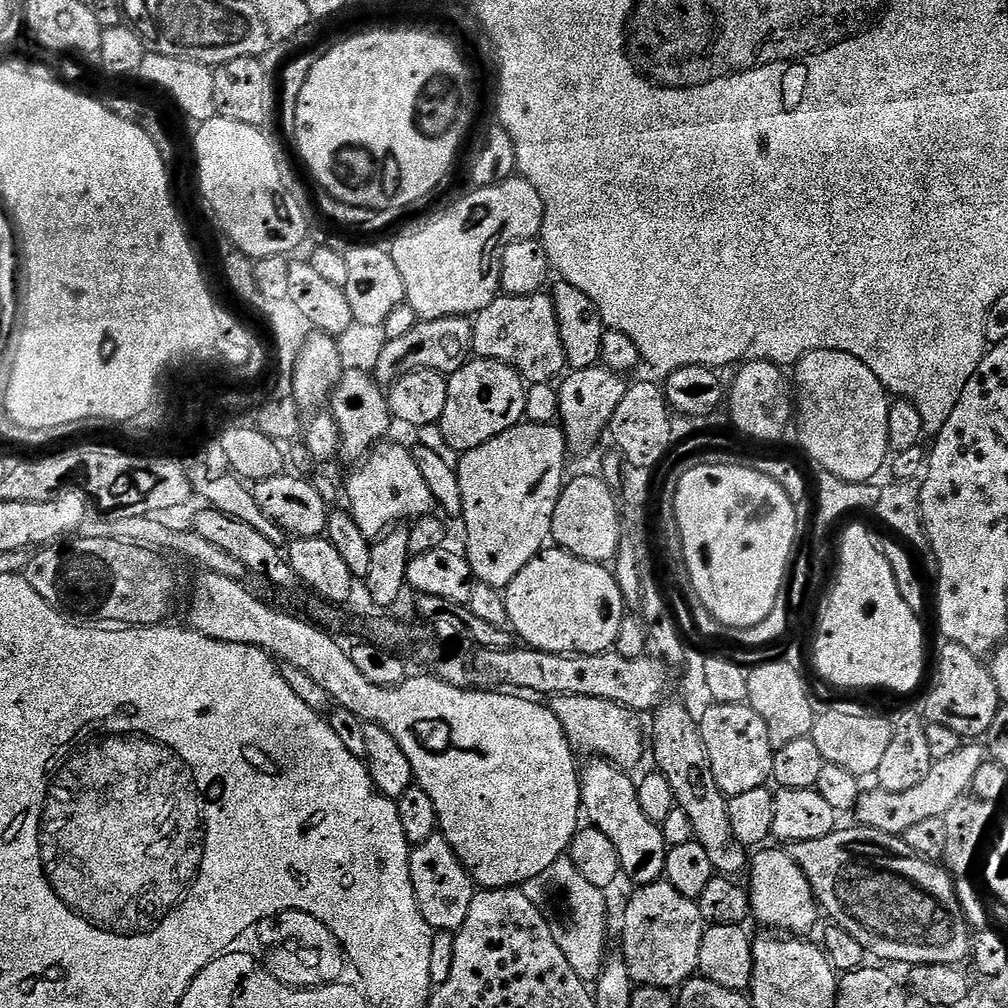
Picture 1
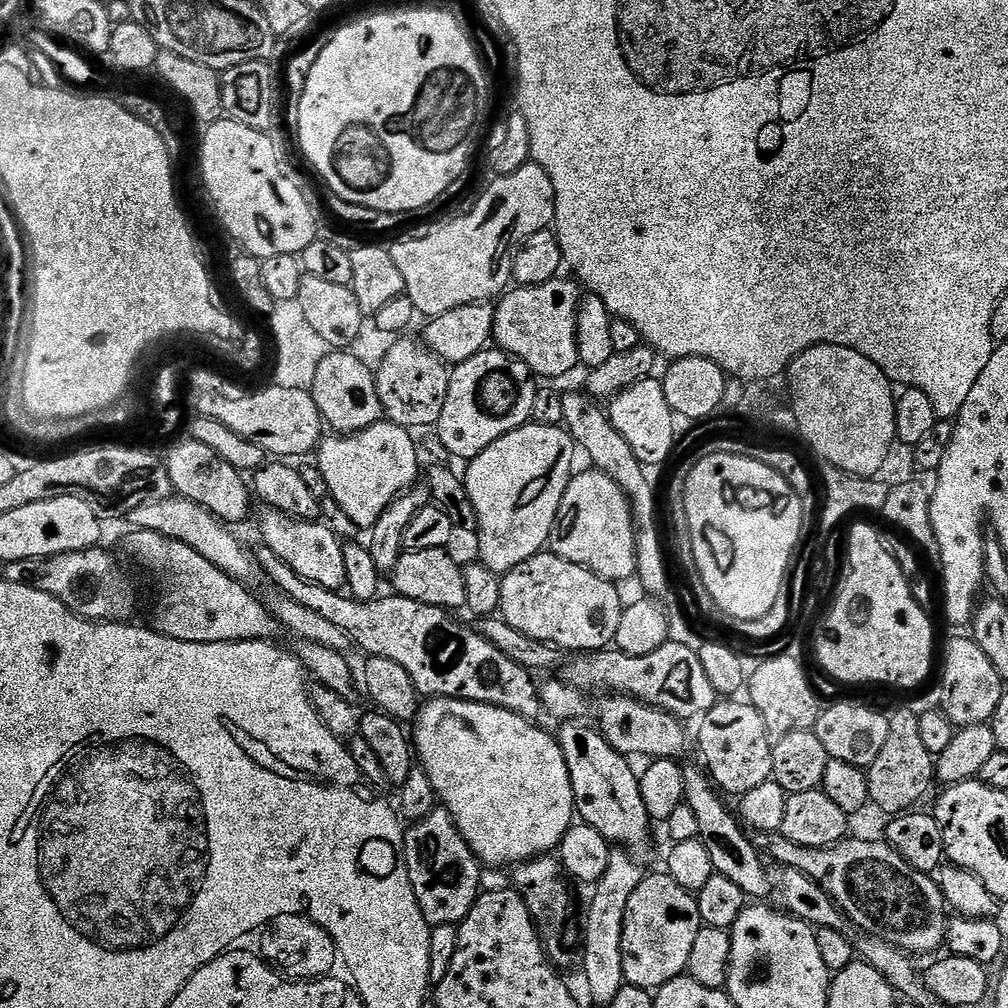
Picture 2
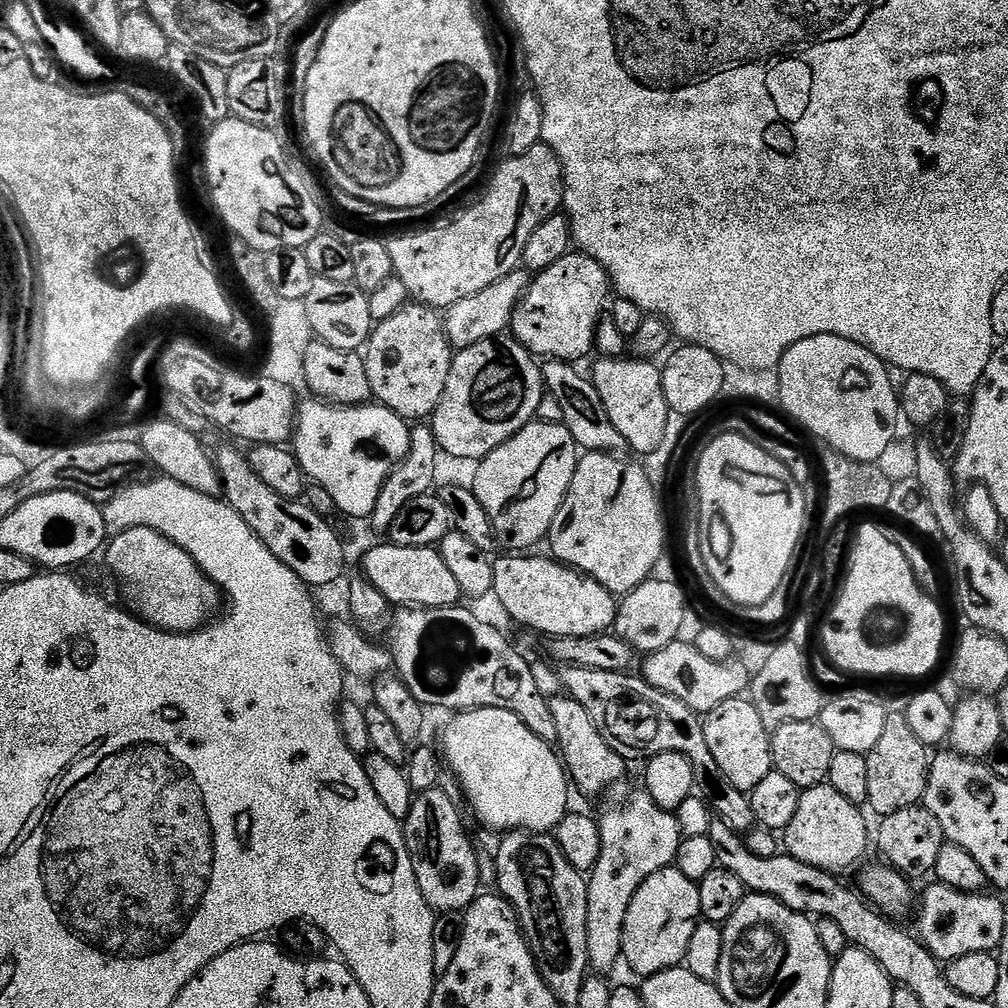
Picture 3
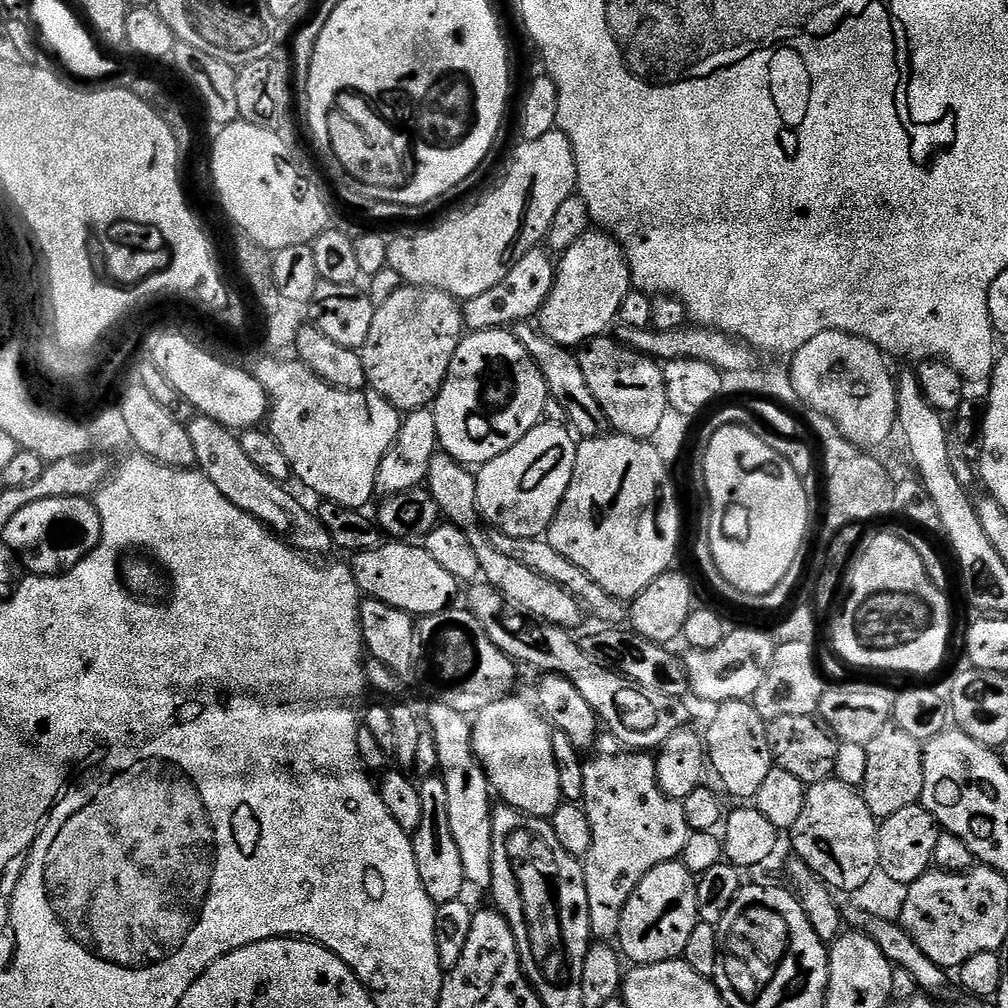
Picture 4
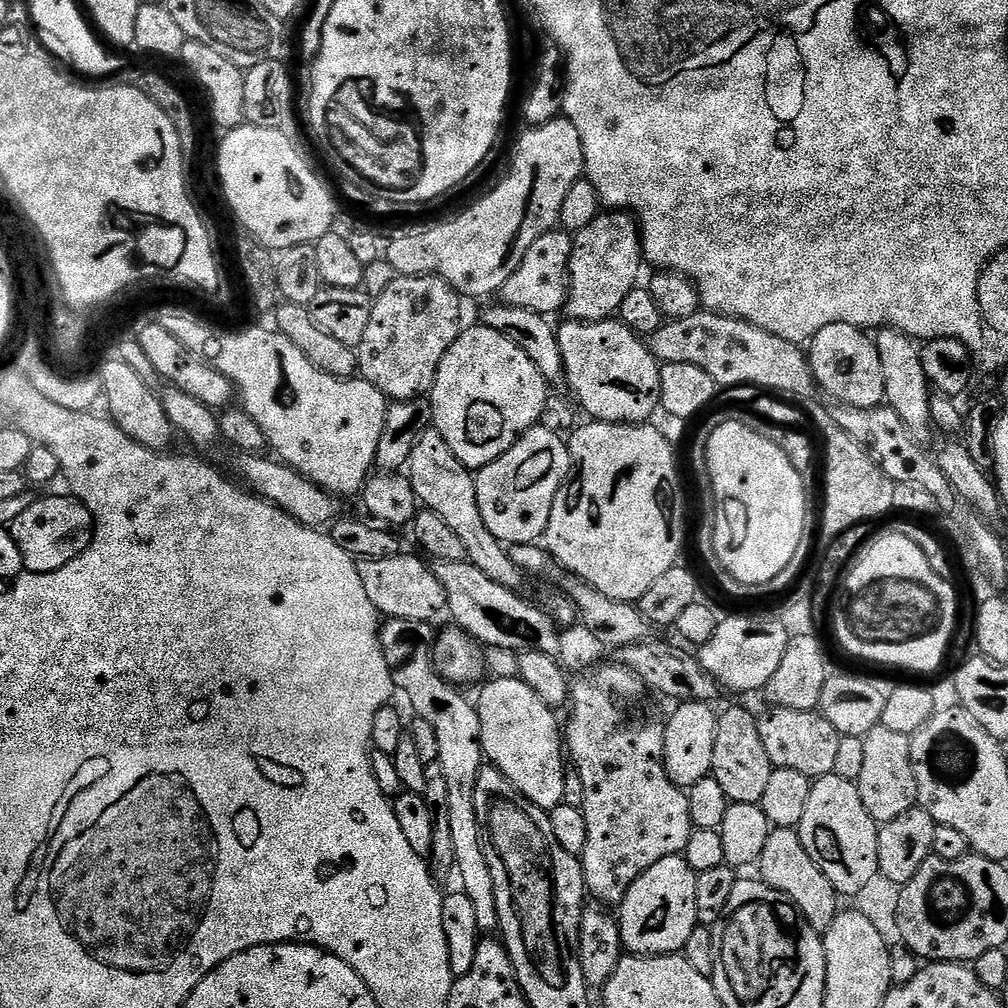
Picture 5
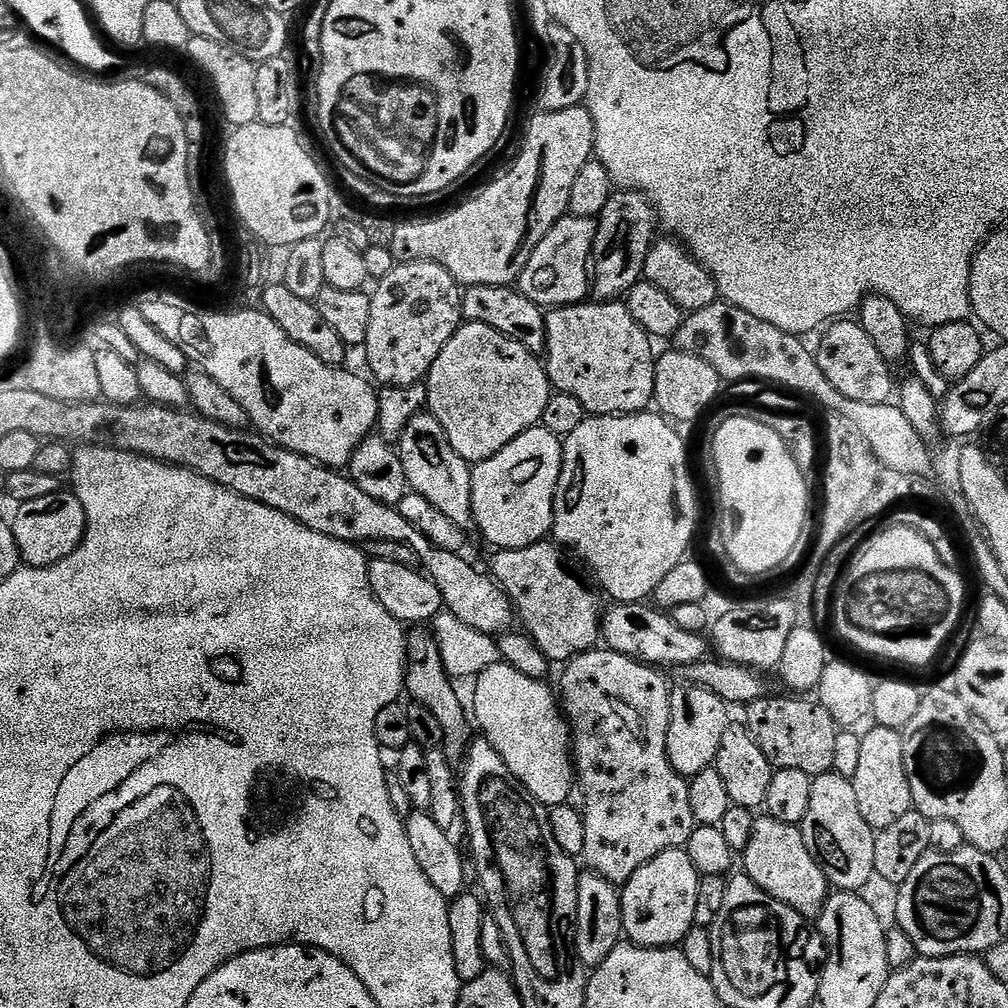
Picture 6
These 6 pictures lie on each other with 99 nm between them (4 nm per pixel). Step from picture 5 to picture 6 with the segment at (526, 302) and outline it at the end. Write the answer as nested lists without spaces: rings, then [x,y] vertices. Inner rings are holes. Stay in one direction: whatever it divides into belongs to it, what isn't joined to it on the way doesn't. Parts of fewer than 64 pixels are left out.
[[[565,214],[534,246],[534,254],[530,254],[530,262],[526,262],[518,281],[520,292],[545,310],[585,303],[590,296],[590,261],[595,241],[595,219]]]

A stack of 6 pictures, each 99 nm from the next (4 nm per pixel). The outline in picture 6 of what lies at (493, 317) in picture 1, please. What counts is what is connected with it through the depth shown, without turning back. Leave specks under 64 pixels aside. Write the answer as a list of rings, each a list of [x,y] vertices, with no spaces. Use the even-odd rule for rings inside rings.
[[[627,190],[613,191],[596,220],[596,241],[592,244],[594,275],[590,292],[597,301],[619,301],[642,279],[646,258],[658,236],[656,228],[658,232],[658,217],[647,196]]]

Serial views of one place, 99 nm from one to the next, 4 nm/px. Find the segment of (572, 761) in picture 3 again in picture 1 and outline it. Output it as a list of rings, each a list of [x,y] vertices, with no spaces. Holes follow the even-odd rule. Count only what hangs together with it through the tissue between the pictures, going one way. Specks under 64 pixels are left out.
[[[603,758],[589,759],[588,765],[583,765],[580,773],[580,803],[583,815],[587,823],[593,828],[602,830],[610,842],[614,842],[614,847],[618,850],[620,859],[620,870],[623,879],[633,880],[633,885],[643,886],[657,883],[663,877],[666,870],[666,858],[668,857],[668,843],[666,838],[662,838],[662,830],[650,818],[646,818],[646,813],[642,811],[642,806],[638,803],[637,781],[631,780],[629,773],[625,769],[619,768],[616,764]]]

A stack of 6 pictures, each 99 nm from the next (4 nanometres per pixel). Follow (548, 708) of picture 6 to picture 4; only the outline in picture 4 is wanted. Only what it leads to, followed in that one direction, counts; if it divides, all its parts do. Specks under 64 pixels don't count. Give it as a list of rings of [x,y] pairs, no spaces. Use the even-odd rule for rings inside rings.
[[[513,694],[486,706],[475,717],[472,725],[472,748],[481,766],[488,776],[491,791],[501,796],[503,803],[509,808],[516,808],[527,816],[550,818],[562,803],[560,787],[558,786],[558,766],[556,755],[552,749],[552,732],[543,715],[531,703],[519,700],[519,695]]]

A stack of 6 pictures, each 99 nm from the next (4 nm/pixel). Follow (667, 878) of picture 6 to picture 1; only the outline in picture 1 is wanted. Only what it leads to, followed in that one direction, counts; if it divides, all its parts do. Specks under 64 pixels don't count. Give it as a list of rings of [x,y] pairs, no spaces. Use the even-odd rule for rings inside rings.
[[[667,882],[646,884],[635,889],[632,901],[624,908],[624,949],[622,955],[630,970],[633,985],[658,986],[669,990],[679,989],[697,975],[700,963],[698,954],[706,927],[697,901],[686,898]]]

